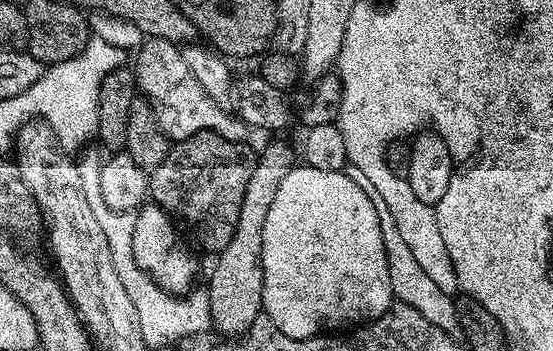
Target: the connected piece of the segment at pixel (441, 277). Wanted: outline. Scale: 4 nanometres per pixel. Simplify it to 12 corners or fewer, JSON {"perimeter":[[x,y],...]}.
{"perimeter":[[381,159],[366,180],[412,257],[444,293],[459,292],[435,206]]}

